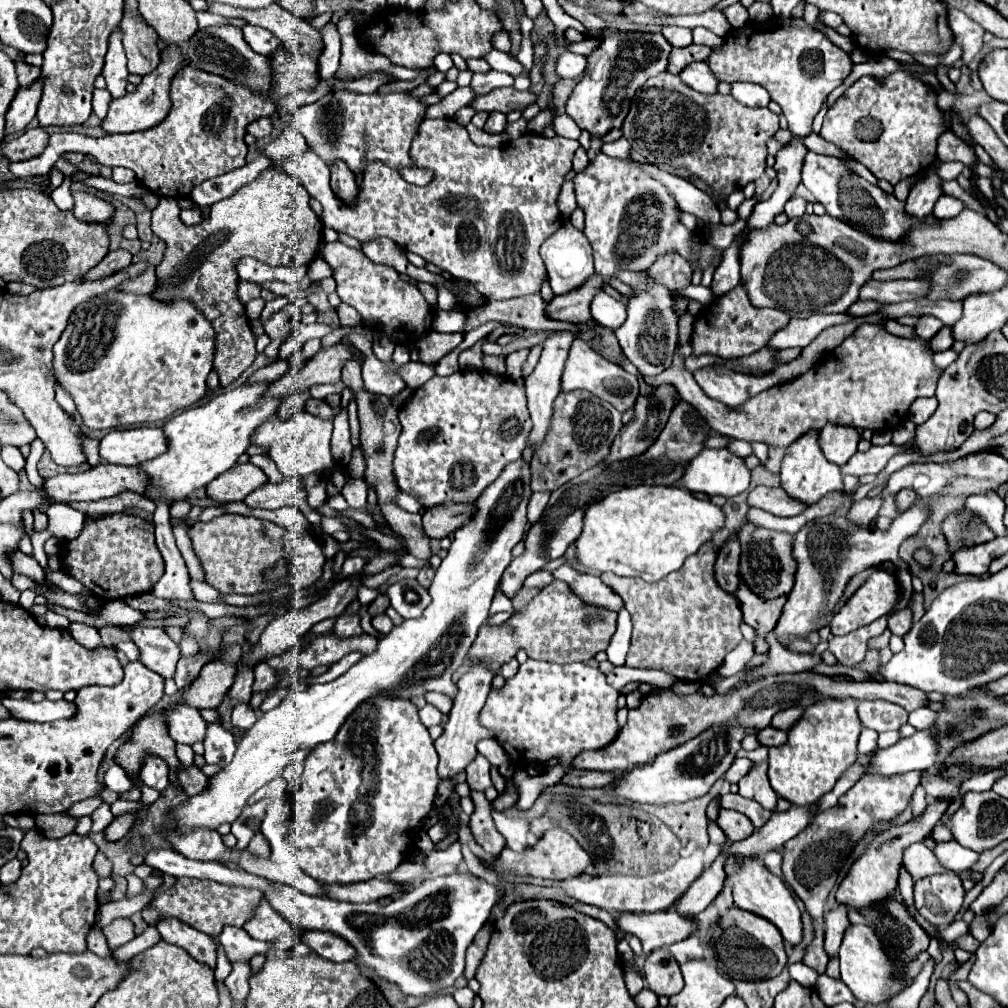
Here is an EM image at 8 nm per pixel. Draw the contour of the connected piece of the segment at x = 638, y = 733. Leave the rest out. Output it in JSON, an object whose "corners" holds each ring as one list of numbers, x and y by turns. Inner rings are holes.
{"corners":[[800,672,800,674,784,674,784,676,764,676,764,680,752,680,746,686,734,688,726,694,704,696,700,692,694,694,676,694,672,690,652,690,648,692,640,706,630,710,628,724,618,732,616,740,596,752,582,752,576,756,572,768,584,770,602,770,602,772,624,772,624,768,646,764,662,752,668,752,708,730,716,724,744,724,744,728,762,730,770,726,770,720,776,712,786,710,790,706,808,708,810,704,824,700,824,698,846,698,852,696,856,700,890,700,904,706,908,712,924,706,928,696,916,688,908,688,896,682,844,682,832,680,822,674,814,672]]}

